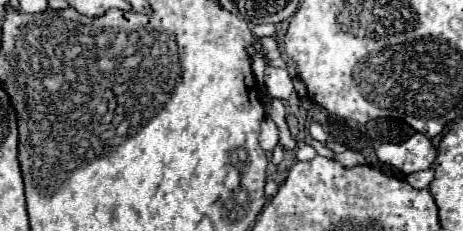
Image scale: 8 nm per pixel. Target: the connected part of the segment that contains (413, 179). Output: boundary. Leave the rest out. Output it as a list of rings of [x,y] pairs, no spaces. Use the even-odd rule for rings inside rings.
[[[427,169],[427,171],[419,171],[419,173],[411,173],[405,177],[409,185],[413,185],[415,189],[427,189],[433,181],[433,171]]]

